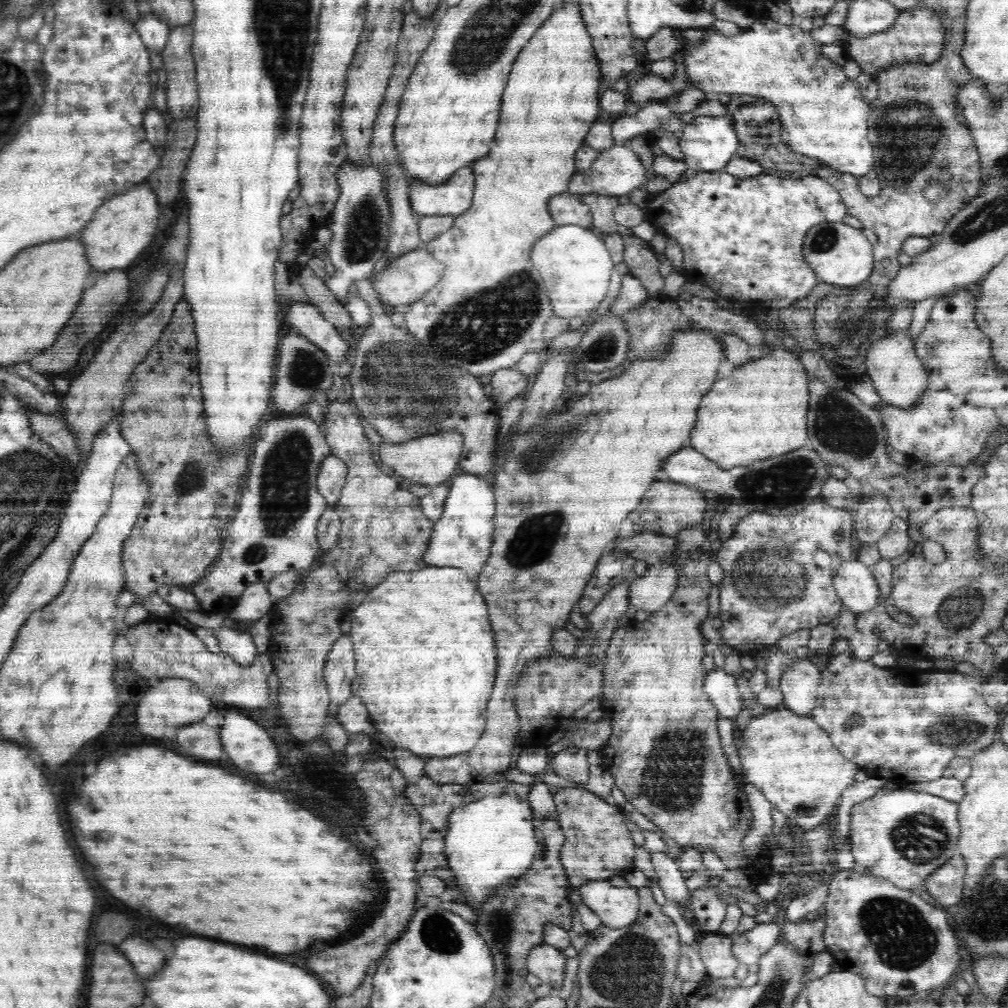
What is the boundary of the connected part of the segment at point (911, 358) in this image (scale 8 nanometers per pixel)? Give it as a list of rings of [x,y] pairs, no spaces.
[[[909,329],[898,330],[871,344],[865,357],[867,374],[872,379],[883,404],[889,404],[901,410],[910,410],[926,392],[929,378],[922,361],[915,353],[915,341]]]

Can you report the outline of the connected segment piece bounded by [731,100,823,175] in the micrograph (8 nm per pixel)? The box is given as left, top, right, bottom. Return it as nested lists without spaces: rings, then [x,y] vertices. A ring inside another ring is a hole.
[[[744,100],[737,101],[731,106],[733,129],[739,140],[736,156],[755,160],[764,169],[781,173],[782,175],[799,175],[802,171],[815,171],[823,166],[818,160],[810,159],[807,156],[790,150],[782,138],[782,123],[780,115],[776,112],[774,104],[766,100]],[[766,120],[772,124],[764,124]]]

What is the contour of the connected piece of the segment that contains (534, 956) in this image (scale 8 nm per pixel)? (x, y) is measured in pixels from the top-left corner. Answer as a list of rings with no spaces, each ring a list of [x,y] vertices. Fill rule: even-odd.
[[[540,944],[530,950],[527,969],[538,976],[542,983],[549,984],[555,992],[558,992],[563,988],[566,959],[561,949],[548,944]]]

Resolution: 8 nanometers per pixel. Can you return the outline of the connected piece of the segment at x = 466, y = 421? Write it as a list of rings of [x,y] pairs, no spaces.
[[[370,278],[357,280],[354,288],[357,294],[368,302],[372,318],[367,326],[361,328],[356,348],[352,348],[347,358],[352,367],[350,376],[352,390],[348,394],[348,400],[354,402],[360,415],[376,428],[383,442],[386,443],[403,443],[416,437],[448,431],[450,428],[452,431],[462,433],[464,435],[463,450],[457,465],[458,471],[490,478],[494,472],[497,454],[495,450],[499,431],[499,406],[486,396],[479,377],[463,369],[458,370],[458,368],[448,372],[446,366],[442,366],[442,360],[434,356],[432,348],[428,348],[426,344],[420,344],[413,335],[410,336],[406,329],[395,325],[390,320],[388,308],[376,297]]]

